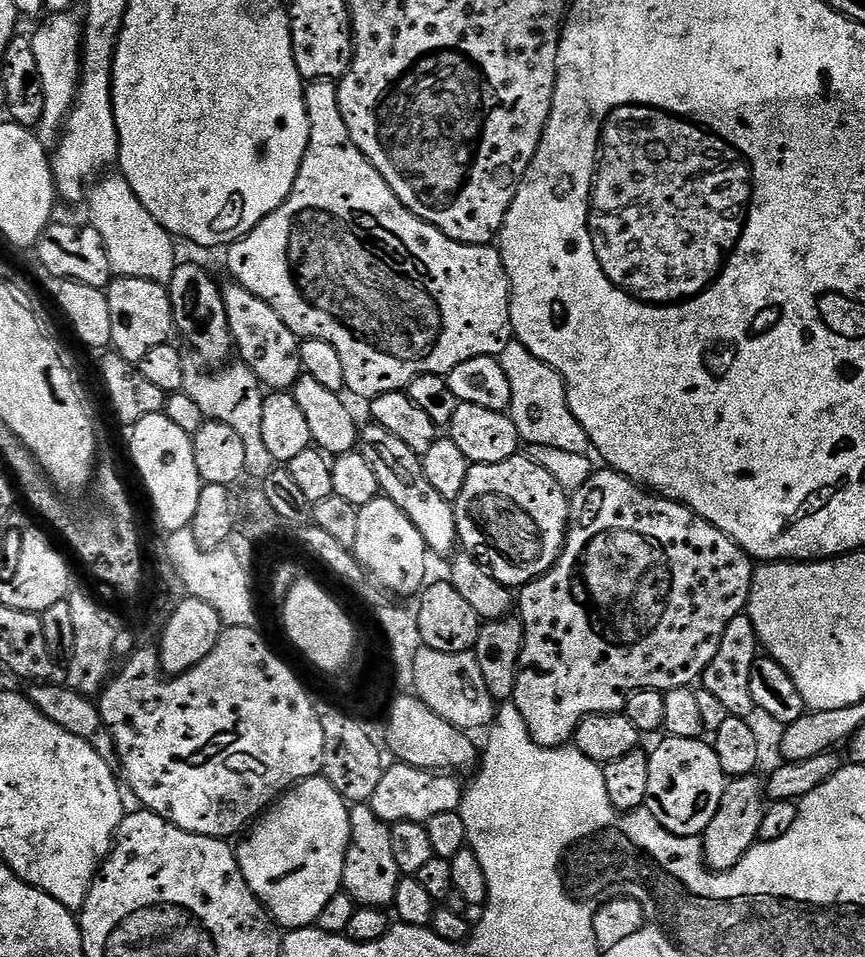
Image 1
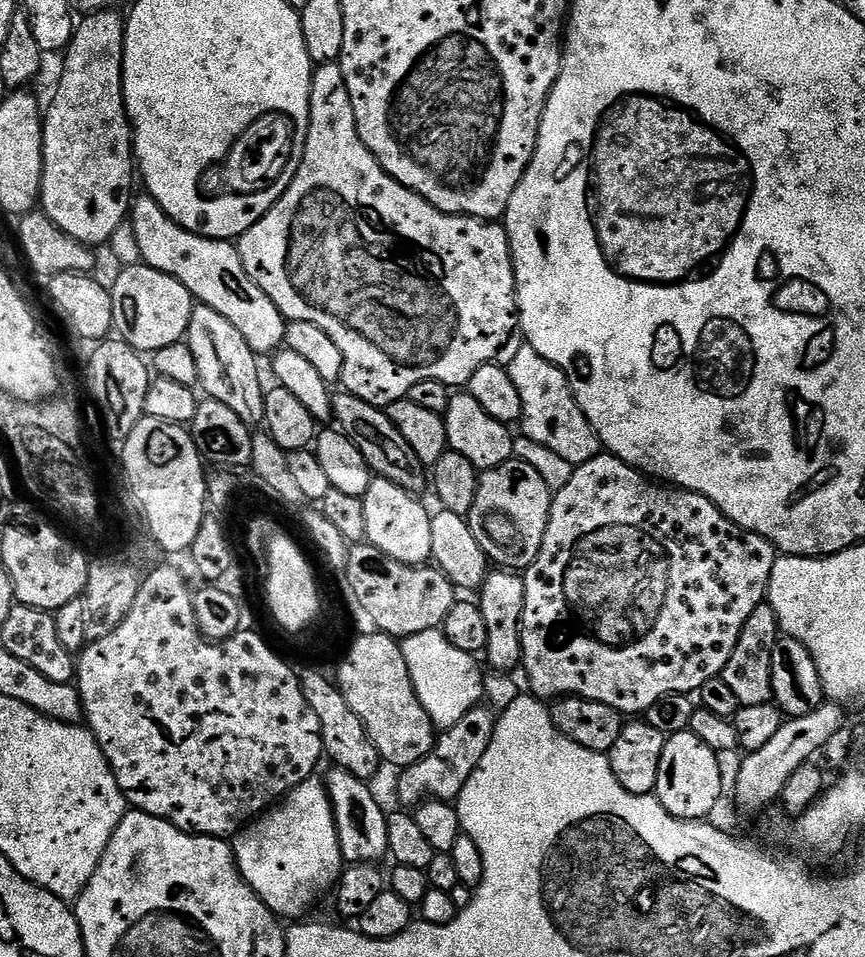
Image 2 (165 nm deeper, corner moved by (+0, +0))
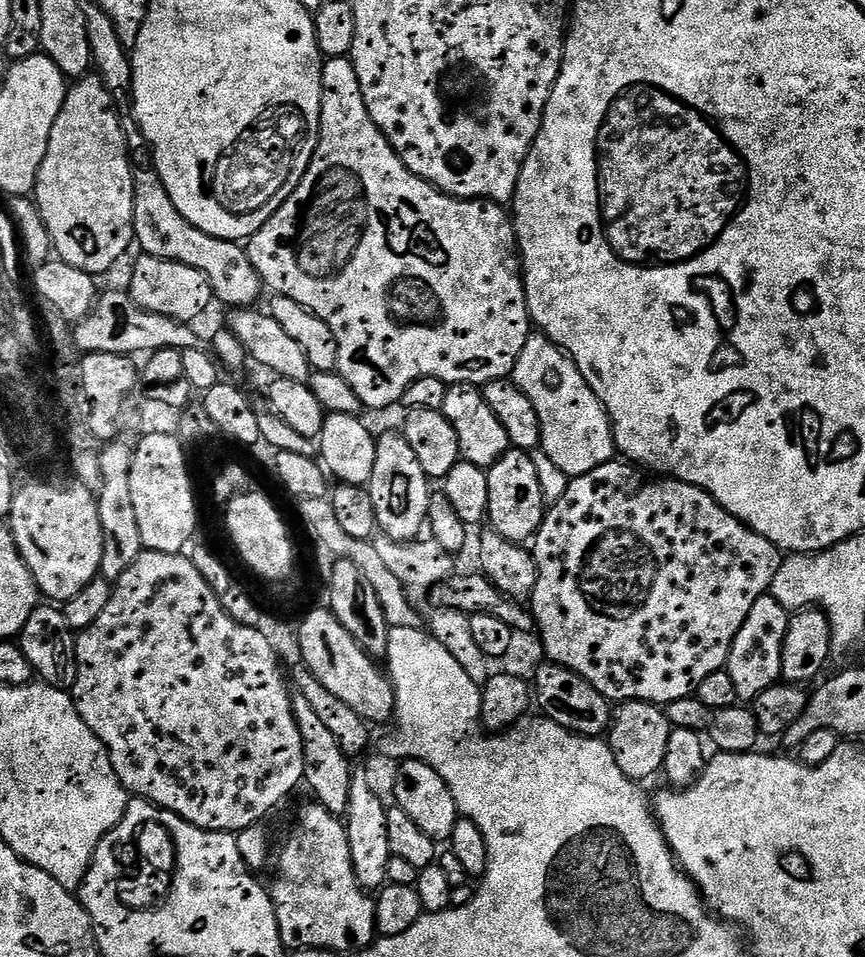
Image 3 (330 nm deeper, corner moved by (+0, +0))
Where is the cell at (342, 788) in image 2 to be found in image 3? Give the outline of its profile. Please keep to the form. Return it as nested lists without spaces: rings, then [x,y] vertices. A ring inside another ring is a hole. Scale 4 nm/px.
[[[292,692],[292,709],[298,722],[298,734],[302,734],[304,747],[304,778],[303,783],[312,787],[317,801],[330,809],[335,816],[343,817],[348,811],[350,802],[350,786],[354,769],[350,765],[350,757],[344,753],[342,746],[334,739],[333,732],[318,718],[318,713],[310,706],[310,701],[301,692]]]

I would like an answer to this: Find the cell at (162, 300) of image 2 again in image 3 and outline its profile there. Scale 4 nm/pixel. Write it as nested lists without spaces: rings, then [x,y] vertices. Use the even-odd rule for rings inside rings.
[[[143,254],[137,257],[136,265],[132,268],[132,281],[126,285],[126,291],[133,302],[145,308],[147,312],[181,320],[184,324],[192,324],[214,304],[212,287],[202,270],[194,270],[194,266],[186,266],[173,260]]]

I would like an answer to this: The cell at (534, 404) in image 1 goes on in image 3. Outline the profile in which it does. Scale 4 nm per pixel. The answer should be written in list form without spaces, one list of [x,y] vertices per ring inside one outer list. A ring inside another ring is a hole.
[[[543,334],[529,335],[510,377],[538,410],[542,449],[569,478],[590,474],[617,455],[612,419],[572,357]]]

